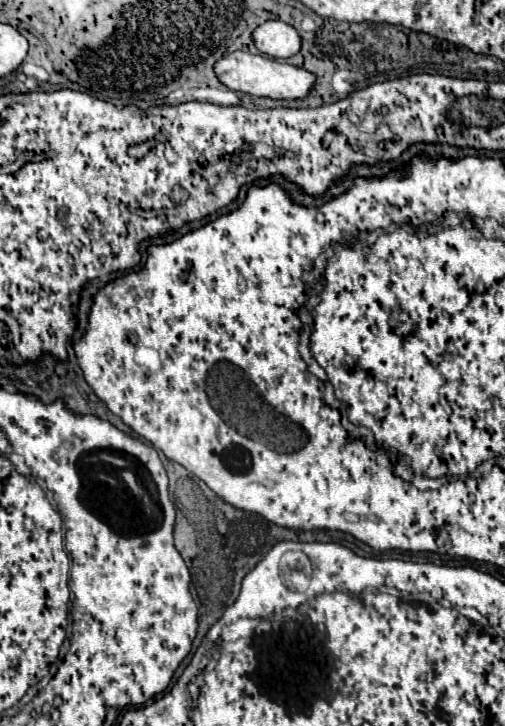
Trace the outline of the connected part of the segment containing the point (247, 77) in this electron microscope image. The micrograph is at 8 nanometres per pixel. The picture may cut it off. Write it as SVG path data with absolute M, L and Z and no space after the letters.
M242 50L224 54L216 64L214 64L214 72L218 76L218 80L228 86L230 90L236 92L244 92L244 94L252 94L252 96L268 96L268 98L304 98L312 86L314 86L314 76L302 68L296 68L292 64L286 62L278 62L278 60L270 60L258 54L248 54Z

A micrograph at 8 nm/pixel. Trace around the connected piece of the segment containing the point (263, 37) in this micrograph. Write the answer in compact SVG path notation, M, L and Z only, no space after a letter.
M268 20L252 32L254 44L262 54L272 58L290 58L300 52L298 30L282 20Z

